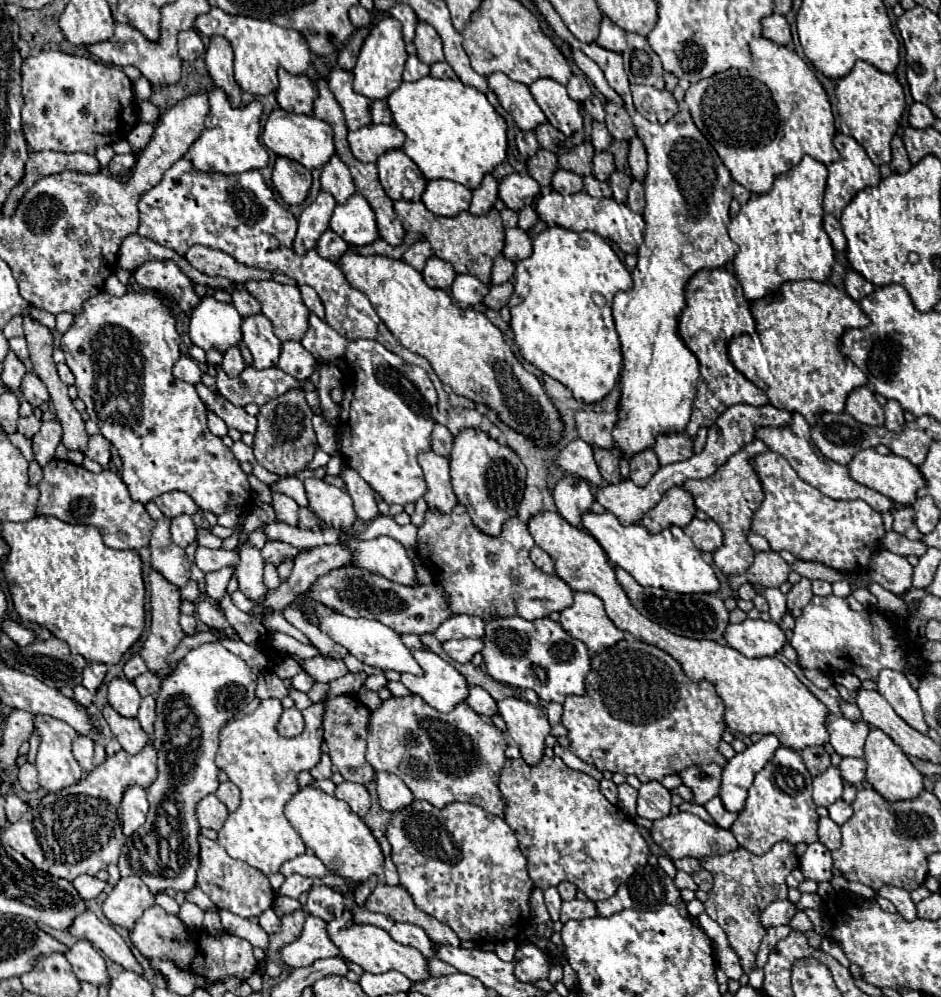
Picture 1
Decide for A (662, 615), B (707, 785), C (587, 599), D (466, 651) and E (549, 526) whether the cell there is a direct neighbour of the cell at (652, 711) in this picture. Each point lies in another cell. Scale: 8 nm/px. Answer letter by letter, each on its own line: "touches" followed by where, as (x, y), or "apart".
A: apart
B: touches (701, 763)
C: touches (609, 646)
D: apart
E: touches (687, 675)

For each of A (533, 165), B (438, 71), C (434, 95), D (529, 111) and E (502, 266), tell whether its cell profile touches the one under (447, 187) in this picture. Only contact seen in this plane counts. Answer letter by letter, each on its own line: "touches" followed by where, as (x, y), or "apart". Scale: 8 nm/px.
A: apart
B: apart
C: touches (453, 181)
D: apart
E: apart

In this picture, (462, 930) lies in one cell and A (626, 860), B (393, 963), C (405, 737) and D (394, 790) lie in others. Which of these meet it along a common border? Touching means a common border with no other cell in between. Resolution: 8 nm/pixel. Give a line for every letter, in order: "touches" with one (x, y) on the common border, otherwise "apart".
A: touches (520, 850)
B: apart
C: touches (460, 802)
D: touches (402, 807)

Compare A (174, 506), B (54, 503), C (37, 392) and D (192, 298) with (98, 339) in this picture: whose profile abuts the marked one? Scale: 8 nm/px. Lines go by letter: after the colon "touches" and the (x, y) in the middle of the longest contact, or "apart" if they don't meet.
A: touches (181, 491)
B: touches (128, 491)
C: apart
D: touches (154, 292)

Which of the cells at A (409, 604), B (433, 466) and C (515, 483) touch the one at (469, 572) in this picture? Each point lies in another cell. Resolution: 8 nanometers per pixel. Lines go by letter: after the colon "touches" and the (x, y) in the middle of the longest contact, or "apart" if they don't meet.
A: touches (443, 597)
B: touches (443, 511)
C: touches (478, 527)

